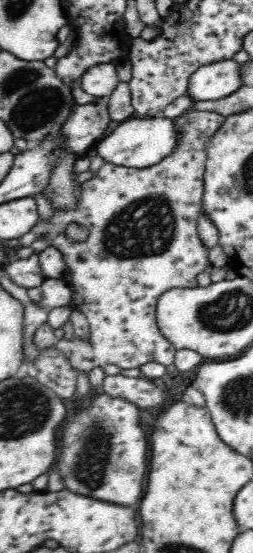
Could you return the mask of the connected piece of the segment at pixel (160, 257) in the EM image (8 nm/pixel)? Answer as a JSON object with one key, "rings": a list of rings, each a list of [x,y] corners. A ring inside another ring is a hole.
{"rings":[[[190,110],[182,113],[174,119],[176,147],[160,163],[145,169],[103,164],[92,179],[82,182],[74,207],[54,207],[52,217],[40,219],[26,236],[19,239],[26,247],[40,249],[52,246],[60,250],[64,258],[64,273],[60,279],[66,281],[72,290],[69,307],[86,316],[91,334],[91,342],[75,337],[73,341],[63,338],[54,345],[69,359],[74,369],[89,372],[92,368],[106,365],[134,369],[152,362],[165,366],[173,363],[177,349],[160,334],[156,326],[156,303],[161,294],[172,288],[198,287],[196,277],[210,269],[208,249],[202,246],[198,237],[197,221],[203,209],[203,176],[207,161],[205,149],[223,123],[224,116],[215,112]],[[69,224],[79,224],[88,229],[87,239],[70,242],[65,235]]]}

